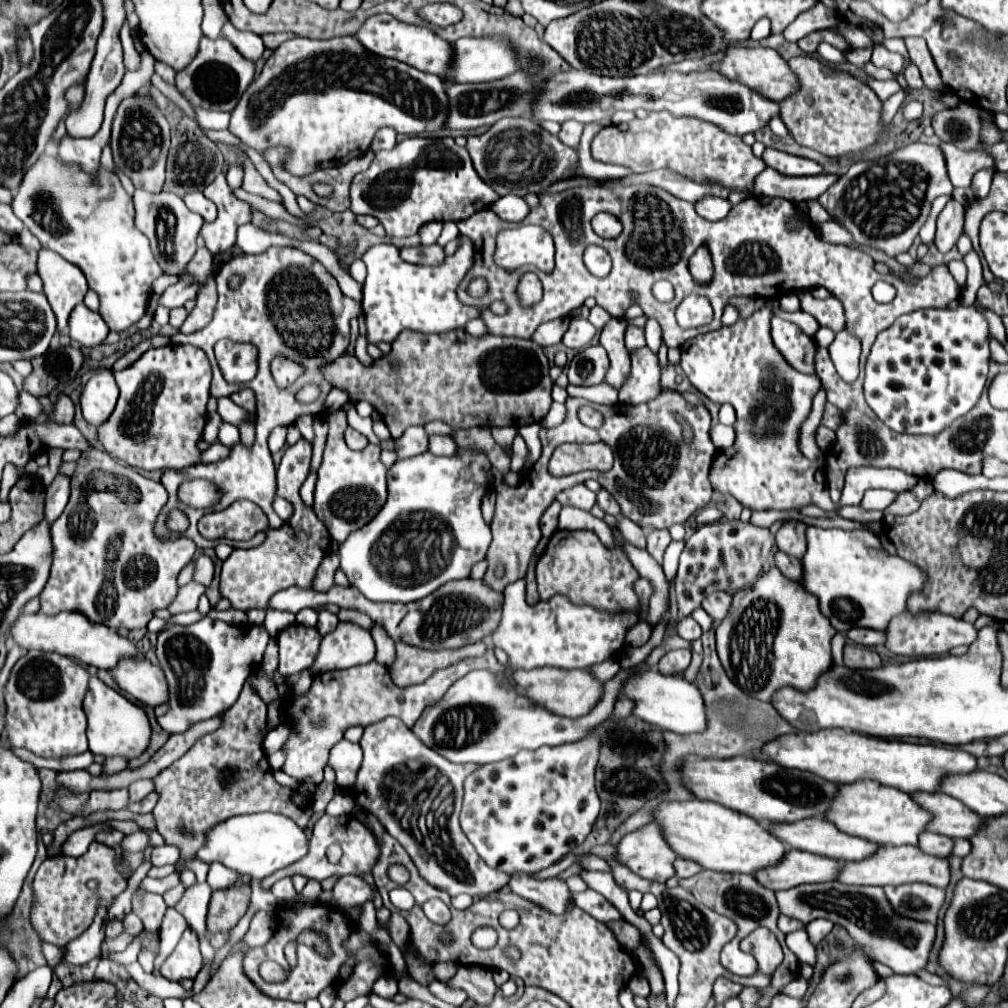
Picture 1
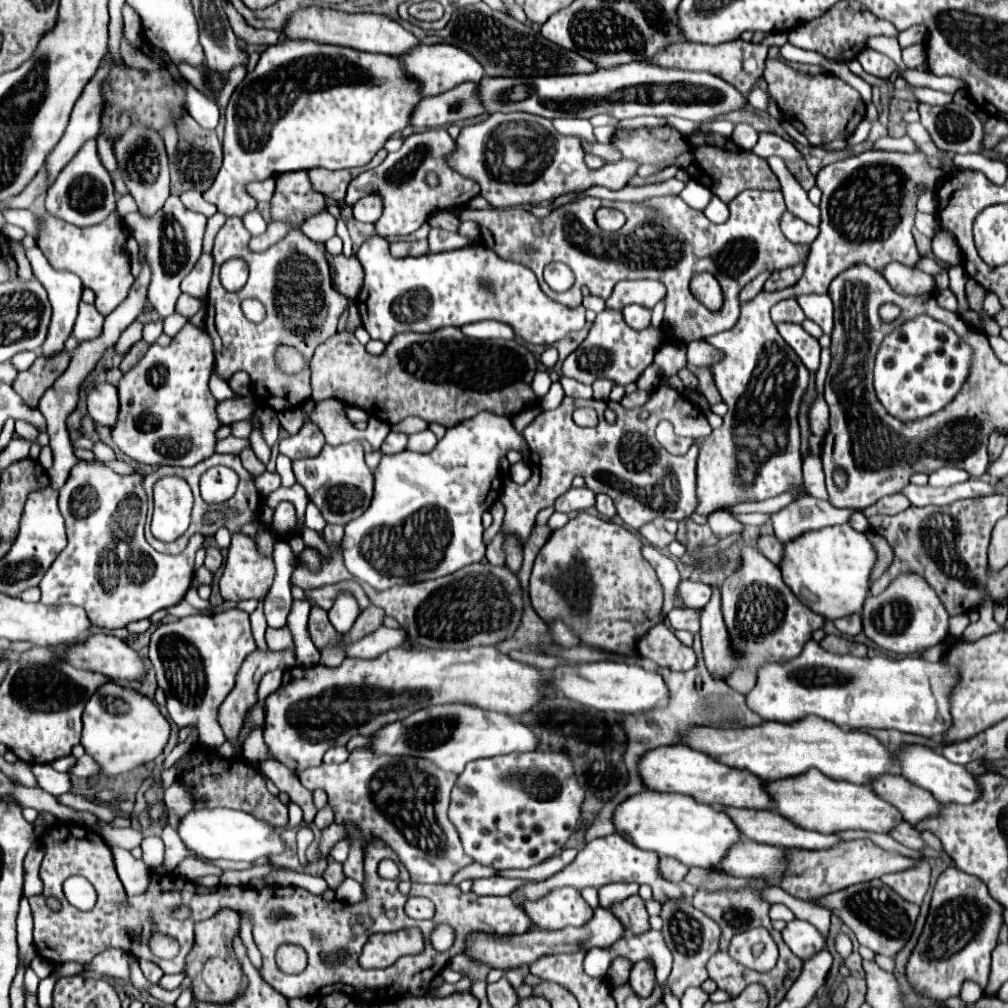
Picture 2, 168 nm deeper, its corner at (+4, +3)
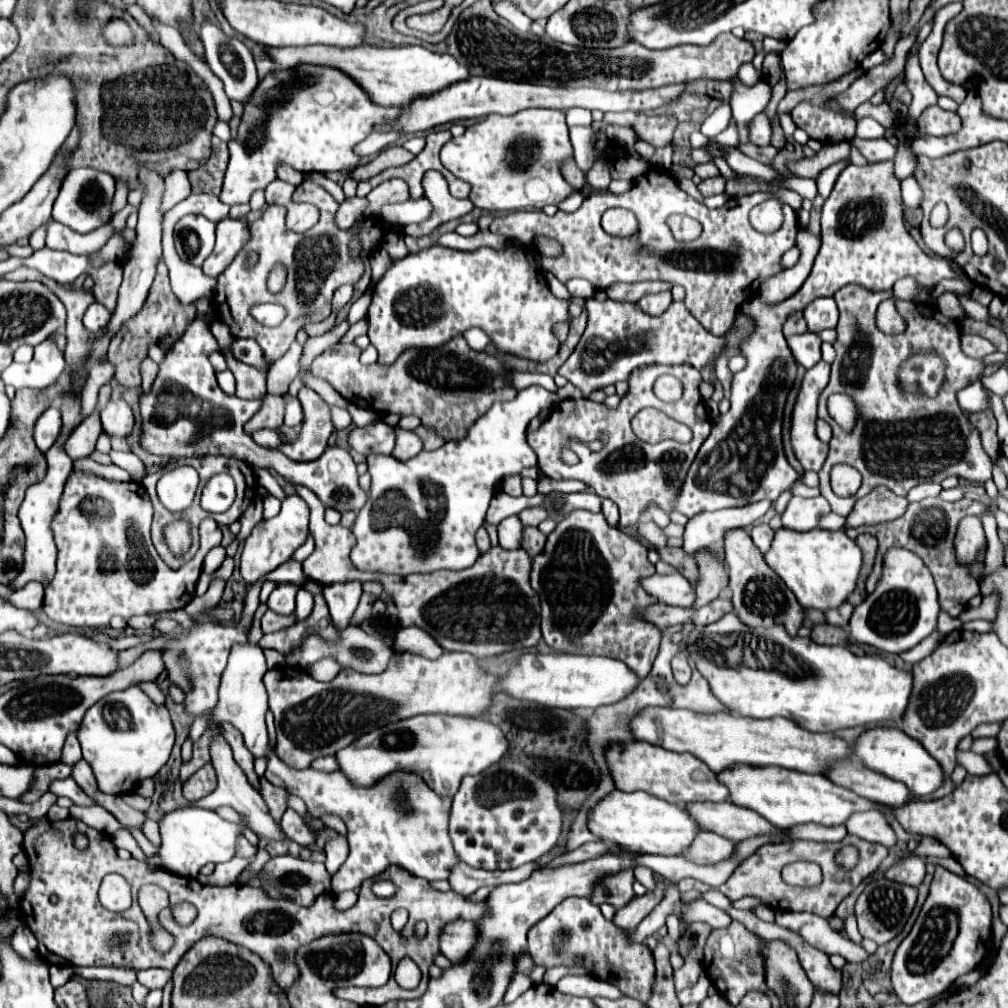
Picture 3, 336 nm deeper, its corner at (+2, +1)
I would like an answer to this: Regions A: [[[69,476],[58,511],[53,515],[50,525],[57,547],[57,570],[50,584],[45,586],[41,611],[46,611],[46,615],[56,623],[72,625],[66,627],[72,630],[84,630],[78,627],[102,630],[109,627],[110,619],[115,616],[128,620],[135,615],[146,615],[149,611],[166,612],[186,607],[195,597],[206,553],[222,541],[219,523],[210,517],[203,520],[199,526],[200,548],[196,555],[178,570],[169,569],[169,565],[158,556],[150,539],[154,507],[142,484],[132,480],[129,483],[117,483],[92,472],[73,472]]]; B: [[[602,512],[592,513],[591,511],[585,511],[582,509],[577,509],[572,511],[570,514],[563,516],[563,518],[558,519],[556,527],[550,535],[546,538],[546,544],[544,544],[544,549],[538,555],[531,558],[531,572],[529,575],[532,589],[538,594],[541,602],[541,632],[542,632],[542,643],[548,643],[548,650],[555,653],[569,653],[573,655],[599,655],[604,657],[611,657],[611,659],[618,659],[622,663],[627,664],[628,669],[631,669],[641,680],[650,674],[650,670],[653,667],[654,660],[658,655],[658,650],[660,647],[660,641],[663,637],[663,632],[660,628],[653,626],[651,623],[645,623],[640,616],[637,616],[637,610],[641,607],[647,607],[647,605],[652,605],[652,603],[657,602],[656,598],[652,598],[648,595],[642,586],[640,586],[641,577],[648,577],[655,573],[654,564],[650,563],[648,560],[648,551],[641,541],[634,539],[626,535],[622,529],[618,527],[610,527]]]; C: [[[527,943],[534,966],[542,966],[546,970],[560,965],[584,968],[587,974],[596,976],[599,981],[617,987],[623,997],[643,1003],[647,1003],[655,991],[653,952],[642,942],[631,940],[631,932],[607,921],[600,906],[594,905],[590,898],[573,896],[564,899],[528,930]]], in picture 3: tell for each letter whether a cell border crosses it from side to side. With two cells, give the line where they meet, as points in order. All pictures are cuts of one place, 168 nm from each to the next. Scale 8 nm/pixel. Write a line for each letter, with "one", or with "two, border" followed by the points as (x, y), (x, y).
A: one
B: one
C: one

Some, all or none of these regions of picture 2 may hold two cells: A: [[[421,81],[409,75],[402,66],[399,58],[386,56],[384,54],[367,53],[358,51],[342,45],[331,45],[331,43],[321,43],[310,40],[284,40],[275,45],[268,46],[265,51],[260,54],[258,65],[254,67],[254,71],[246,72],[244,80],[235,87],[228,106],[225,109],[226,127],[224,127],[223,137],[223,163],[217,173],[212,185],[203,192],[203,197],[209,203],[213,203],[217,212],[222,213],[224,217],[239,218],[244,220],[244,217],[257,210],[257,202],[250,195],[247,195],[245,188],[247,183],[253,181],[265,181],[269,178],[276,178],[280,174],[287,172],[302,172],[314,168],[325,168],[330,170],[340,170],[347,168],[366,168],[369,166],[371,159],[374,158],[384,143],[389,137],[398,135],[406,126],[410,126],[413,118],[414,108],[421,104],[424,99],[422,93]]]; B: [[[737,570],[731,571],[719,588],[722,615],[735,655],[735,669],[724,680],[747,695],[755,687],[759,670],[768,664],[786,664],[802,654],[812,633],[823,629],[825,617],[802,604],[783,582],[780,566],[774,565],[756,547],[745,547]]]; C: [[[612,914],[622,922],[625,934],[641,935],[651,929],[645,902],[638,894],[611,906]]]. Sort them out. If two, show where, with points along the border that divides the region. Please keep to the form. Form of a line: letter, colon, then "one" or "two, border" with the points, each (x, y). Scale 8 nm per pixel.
A: one
B: one
C: one

